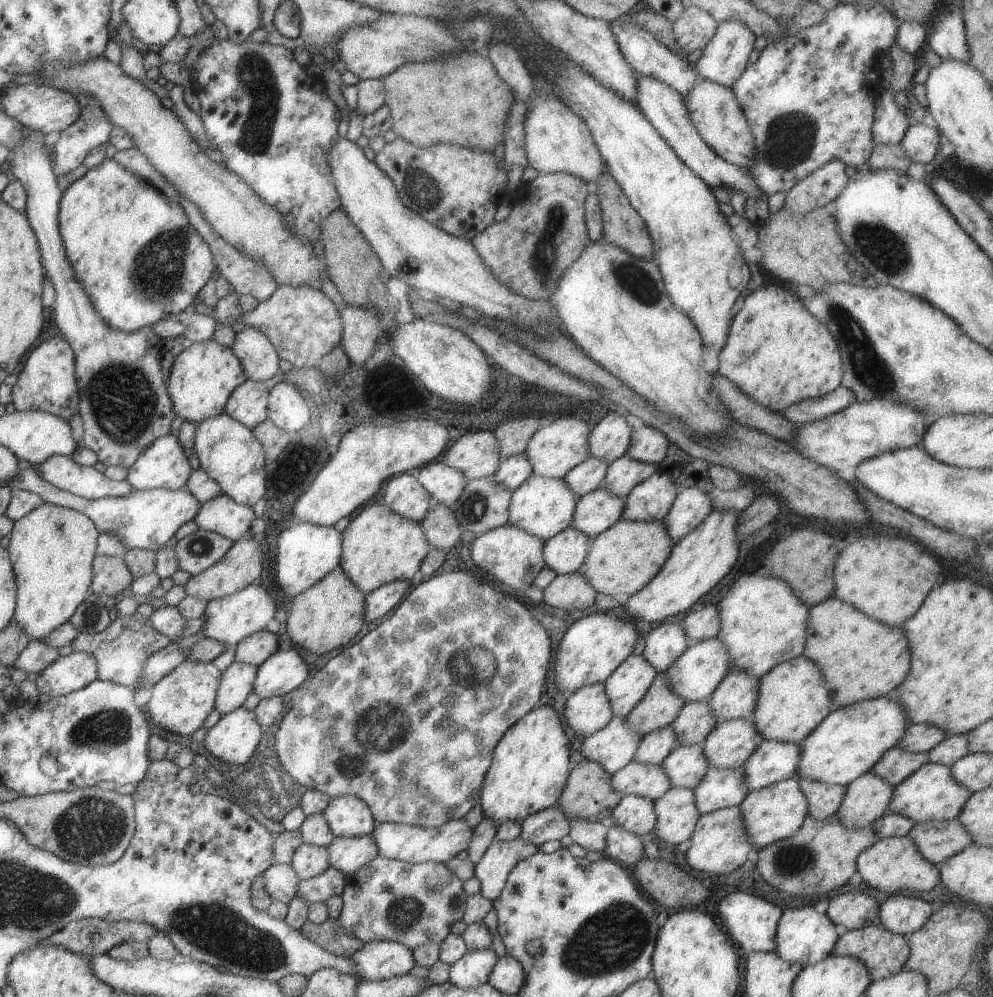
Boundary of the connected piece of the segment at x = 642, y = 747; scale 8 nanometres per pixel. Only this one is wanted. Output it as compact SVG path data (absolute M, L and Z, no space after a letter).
M671 726L655 730L641 738L632 761L659 765L679 744Z

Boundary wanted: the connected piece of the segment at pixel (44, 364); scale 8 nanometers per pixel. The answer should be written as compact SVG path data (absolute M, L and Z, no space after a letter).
M63 337L42 342L26 358L18 382L13 386L13 404L16 411L39 410L63 418L66 422L79 413L79 388L77 383L75 352Z

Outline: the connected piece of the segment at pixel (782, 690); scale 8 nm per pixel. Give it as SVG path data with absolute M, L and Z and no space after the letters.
M802 656L778 663L759 678L752 722L766 740L799 745L831 712L830 693L823 672Z

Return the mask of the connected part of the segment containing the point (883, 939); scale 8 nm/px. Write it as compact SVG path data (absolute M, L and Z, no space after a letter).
M876 922L874 925L847 931L842 937L838 937L831 954L857 958L867 966L871 980L877 981L902 971L907 958L910 956L910 951L907 937L891 933L879 922Z

